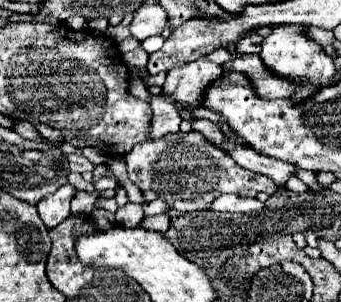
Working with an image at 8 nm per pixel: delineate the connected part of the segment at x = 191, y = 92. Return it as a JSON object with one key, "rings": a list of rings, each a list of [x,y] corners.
{"rings":[[[199,57],[193,63],[173,67],[163,83],[163,93],[173,97],[185,111],[203,107],[205,89],[221,77],[223,69],[211,63],[207,57]]]}

